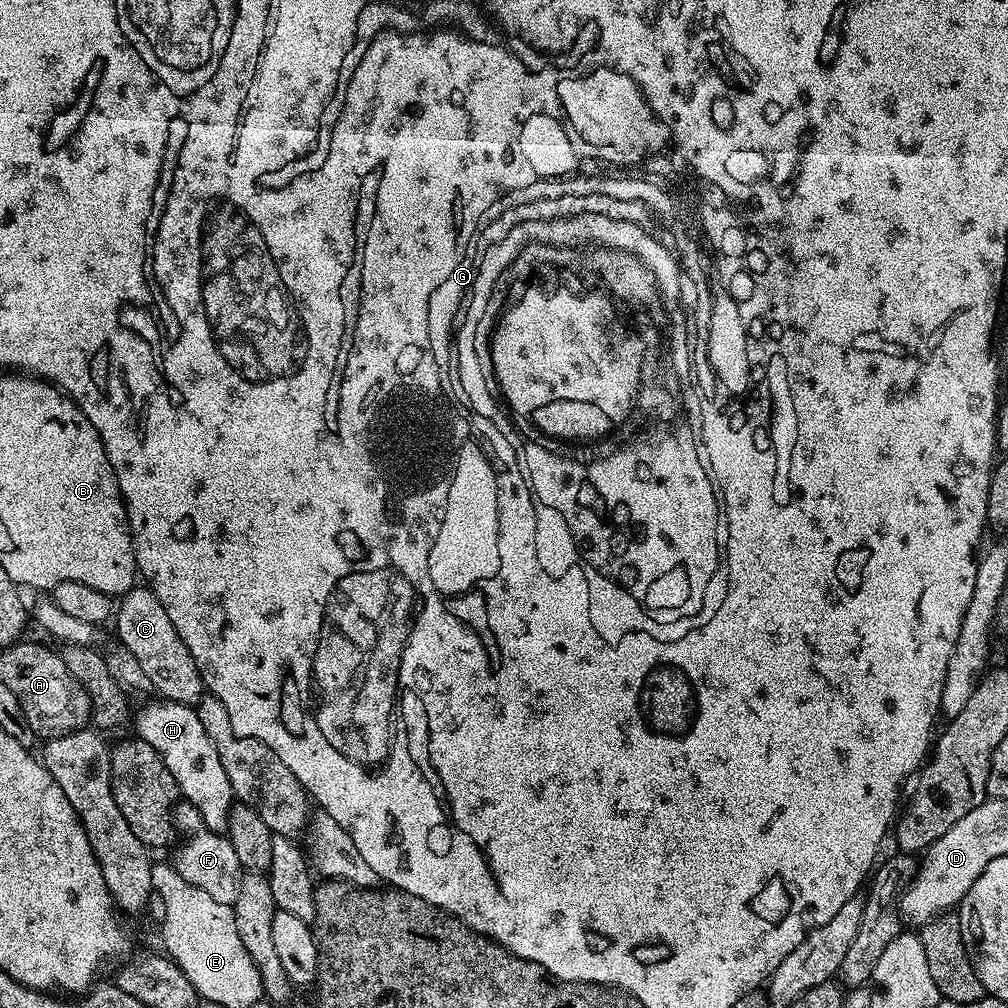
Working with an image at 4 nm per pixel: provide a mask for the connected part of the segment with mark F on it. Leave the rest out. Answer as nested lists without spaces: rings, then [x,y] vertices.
[[[189,802],[177,803],[174,809],[174,819],[177,829],[184,832],[188,837],[184,840],[184,845],[176,852],[174,867],[186,882],[206,890],[214,902],[222,902],[229,906],[235,905],[238,898],[238,892],[242,890],[242,878],[246,871],[243,864],[238,862],[238,854],[234,850],[231,840],[227,835],[219,832],[213,832],[207,824],[204,823],[200,812],[195,805]]]

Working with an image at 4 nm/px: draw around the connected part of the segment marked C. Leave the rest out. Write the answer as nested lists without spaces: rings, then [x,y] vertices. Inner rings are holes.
[[[140,584],[125,592],[119,601],[115,622],[120,644],[138,660],[161,699],[189,706],[197,705],[202,700],[206,689],[200,668],[151,588]]]

